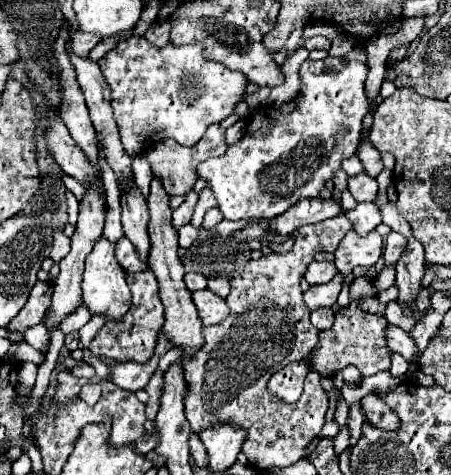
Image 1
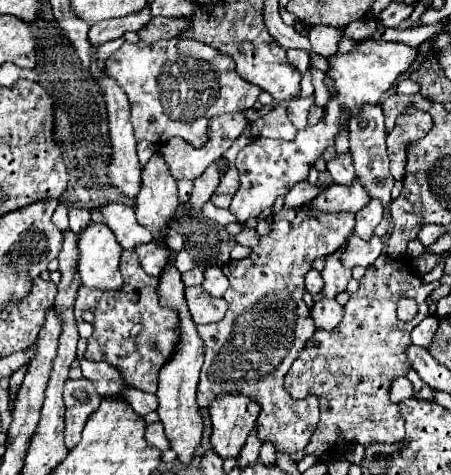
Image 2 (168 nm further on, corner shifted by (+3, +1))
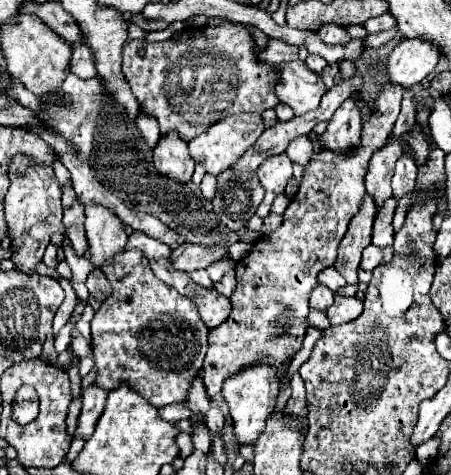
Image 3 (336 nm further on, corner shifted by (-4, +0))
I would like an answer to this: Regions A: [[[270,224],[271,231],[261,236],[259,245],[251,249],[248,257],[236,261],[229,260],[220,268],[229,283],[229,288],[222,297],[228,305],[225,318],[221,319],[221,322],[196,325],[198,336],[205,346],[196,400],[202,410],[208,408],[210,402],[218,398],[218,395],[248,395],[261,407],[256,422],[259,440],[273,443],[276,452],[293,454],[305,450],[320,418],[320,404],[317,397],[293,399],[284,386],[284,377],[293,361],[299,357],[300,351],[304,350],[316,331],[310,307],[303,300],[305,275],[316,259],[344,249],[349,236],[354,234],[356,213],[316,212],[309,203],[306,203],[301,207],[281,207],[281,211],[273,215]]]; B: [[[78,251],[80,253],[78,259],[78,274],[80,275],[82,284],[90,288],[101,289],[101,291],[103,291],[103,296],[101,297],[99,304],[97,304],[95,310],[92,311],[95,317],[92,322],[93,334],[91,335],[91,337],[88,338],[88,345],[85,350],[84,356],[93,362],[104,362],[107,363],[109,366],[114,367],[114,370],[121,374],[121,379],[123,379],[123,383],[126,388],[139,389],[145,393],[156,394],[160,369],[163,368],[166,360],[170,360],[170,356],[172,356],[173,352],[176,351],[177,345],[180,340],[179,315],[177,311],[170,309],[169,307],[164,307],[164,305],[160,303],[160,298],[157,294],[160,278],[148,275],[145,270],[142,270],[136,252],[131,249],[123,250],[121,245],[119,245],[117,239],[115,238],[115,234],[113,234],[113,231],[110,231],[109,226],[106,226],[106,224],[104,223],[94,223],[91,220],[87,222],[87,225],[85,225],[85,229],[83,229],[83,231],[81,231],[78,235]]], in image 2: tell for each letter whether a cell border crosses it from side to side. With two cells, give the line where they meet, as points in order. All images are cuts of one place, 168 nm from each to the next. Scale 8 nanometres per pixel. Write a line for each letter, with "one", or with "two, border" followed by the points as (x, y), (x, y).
A: one
B: two, border (124, 250), (120, 254), (119, 259), (121, 286), (119, 289), (103, 292)

